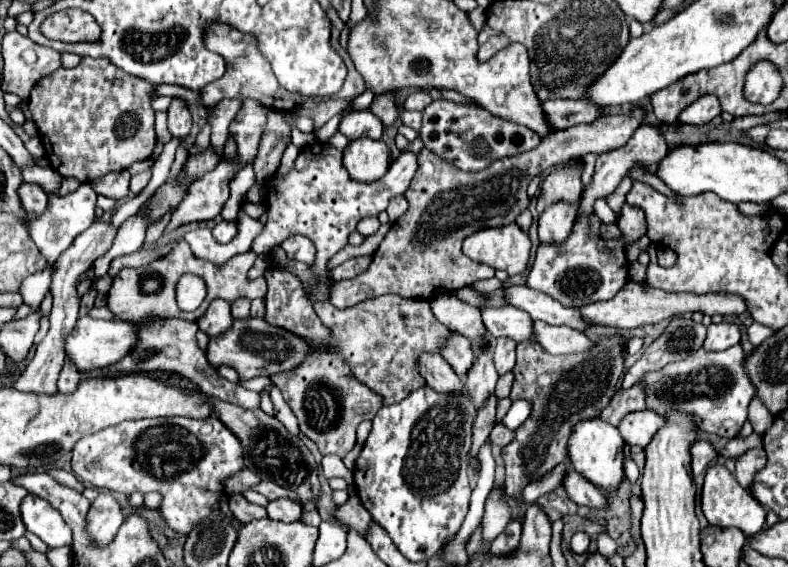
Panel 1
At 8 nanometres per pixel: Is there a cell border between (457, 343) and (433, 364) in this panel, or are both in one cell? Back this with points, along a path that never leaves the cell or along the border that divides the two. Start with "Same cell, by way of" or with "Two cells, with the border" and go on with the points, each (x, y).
Two cells, with the border (440, 354), (450, 364), (450, 367), (452, 367), (452, 369), (456, 372), (456, 375), (459, 375), (461, 378), (464, 379)

